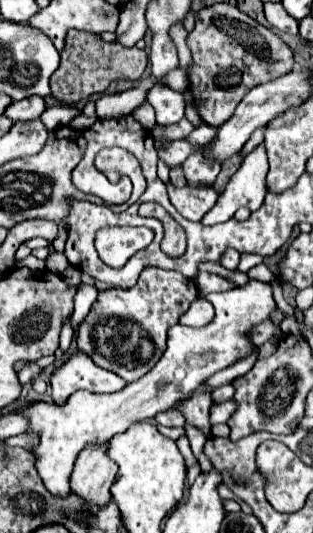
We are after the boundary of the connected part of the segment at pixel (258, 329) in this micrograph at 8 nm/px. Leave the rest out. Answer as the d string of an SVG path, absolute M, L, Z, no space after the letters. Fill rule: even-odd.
M264 320L262 324L258 324L258 326L254 326L250 332L248 332L248 336L250 336L250 340L252 340L252 344L254 346L262 346L266 340L280 340L284 334L280 332L280 328L276 328L274 324L272 324L272 320Z

